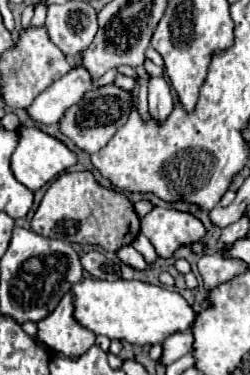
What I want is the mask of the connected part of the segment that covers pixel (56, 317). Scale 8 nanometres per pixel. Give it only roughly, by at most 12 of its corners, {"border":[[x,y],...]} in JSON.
{"border":[[69,292],[39,322],[39,340],[77,358],[95,344],[95,332],[75,316]]}

